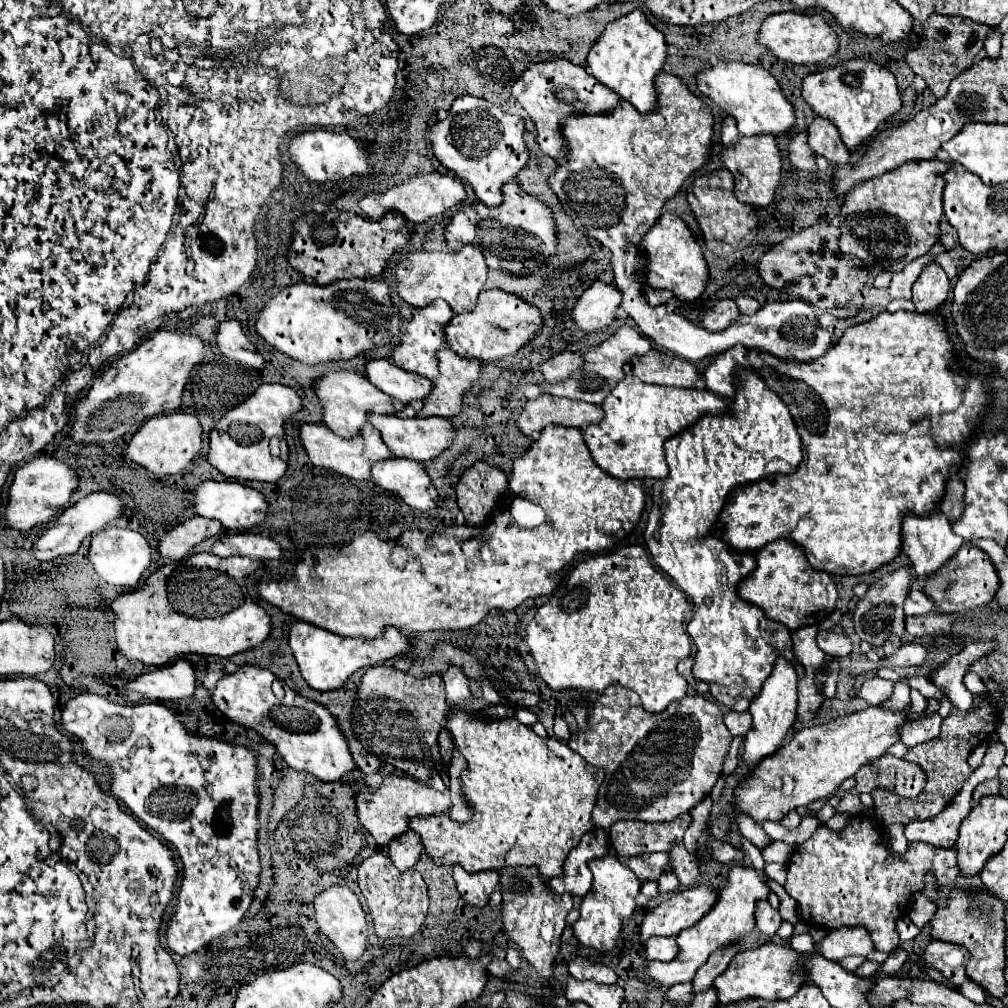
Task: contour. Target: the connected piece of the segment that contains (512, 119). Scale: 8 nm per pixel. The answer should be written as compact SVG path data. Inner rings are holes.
M464 95L456 99L456 105L452 105L450 109L450 117L446 117L444 121L436 123L432 127L430 133L430 141L432 141L432 149L436 159L452 173L458 175L460 181L470 183L478 195L478 199L490 207L496 207L502 203L502 187L504 183L516 181L520 169L526 167L528 163L528 147L524 143L524 121L518 115L510 115L504 113L500 107L496 107L494 103L486 101L486 99L478 99L472 95Z

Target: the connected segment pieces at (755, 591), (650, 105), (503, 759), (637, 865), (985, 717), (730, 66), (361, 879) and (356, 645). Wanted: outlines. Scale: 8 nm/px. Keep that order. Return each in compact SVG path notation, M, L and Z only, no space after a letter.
M788 539L772 541L768 547L756 551L756 563L756 571L740 583L740 597L764 609L768 619L780 621L790 631L796 631L806 625L818 625L836 609L836 583L826 571L812 569L796 543L788 543Z
M632 11L616 21L612 21L594 47L588 53L586 69L600 83L610 87L622 99L630 101L640 113L656 111L658 95L654 79L662 71L666 63L666 41L664 35L646 19L642 11Z
M450 709L448 715L446 715L446 727L448 731L452 733L452 739L456 743L456 747L462 751L462 755L466 757L468 761L468 769L464 771L464 795L466 799L472 803L472 809L474 809L474 817L466 823L456 823L452 821L448 815L424 815L424 817L416 817L416 819L410 819L410 829L416 831L422 841L424 841L424 849L426 853L438 863L438 865L462 865L468 873L478 873L478 871L486 871L486 869L504 869L504 867L538 867L538 873L544 881L550 881L552 877L560 877L564 873L564 859L568 857L568 851L572 851L584 833L592 833L596 829L594 821L592 821L592 809L596 807L596 795L598 795L598 787L604 779L604 771L600 771L598 767L592 767L590 763L586 763L578 753L574 753L564 741L556 739L556 737L548 737L548 739L542 739L538 737L530 727L522 725L518 719L514 717L504 717L504 719L492 719L492 721L484 721L478 713L472 713L472 711L466 711L466 709Z
M650 853L642 857L628 859L628 867L636 873L640 881L658 881L660 875L672 871L670 855L668 853Z
M974 697L974 709L972 711L952 709L950 717L946 717L942 721L942 733L928 743L912 747L908 751L908 755L904 757L904 759L918 763L926 771L928 781L926 781L924 791L916 799L906 799L900 795L892 795L888 791L872 791L874 805L876 805L876 817L884 825L890 825L890 823L904 823L906 825L914 819L924 821L924 819L932 819L934 815L938 815L960 793L964 779L968 779L968 775L972 773L970 765L966 763L968 753L976 745L984 743L990 737L990 731L996 729L996 721L998 721L998 713L986 697Z
M722 61L710 69L704 69L698 75L698 89L736 119L738 131L742 135L778 137L790 131L796 123L794 107L784 95L780 83L762 67L746 65L742 61Z
M374 855L362 861L362 865L358 867L358 885L370 909L374 931L380 939L412 937L416 931L420 931L428 913L428 891L422 875L416 869L402 873L392 867L392 861L388 857Z
M296 621L290 629L290 647L298 661L300 673L306 679L306 683L318 691L332 691L346 685L346 681L360 669L368 669L374 665L382 665L388 659L396 659L400 655L406 655L414 649L410 639L396 631L394 627L388 627L384 637L378 639L362 639L362 637L342 637L334 635L326 629L320 629L306 621Z

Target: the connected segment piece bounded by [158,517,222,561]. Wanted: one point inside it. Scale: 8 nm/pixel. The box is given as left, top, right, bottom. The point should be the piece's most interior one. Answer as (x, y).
(178, 544)

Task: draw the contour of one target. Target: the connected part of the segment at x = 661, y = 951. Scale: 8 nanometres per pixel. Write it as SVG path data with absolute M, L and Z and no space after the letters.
M650 937L644 949L646 957L652 961L672 961L680 953L680 947L676 947L674 937Z

